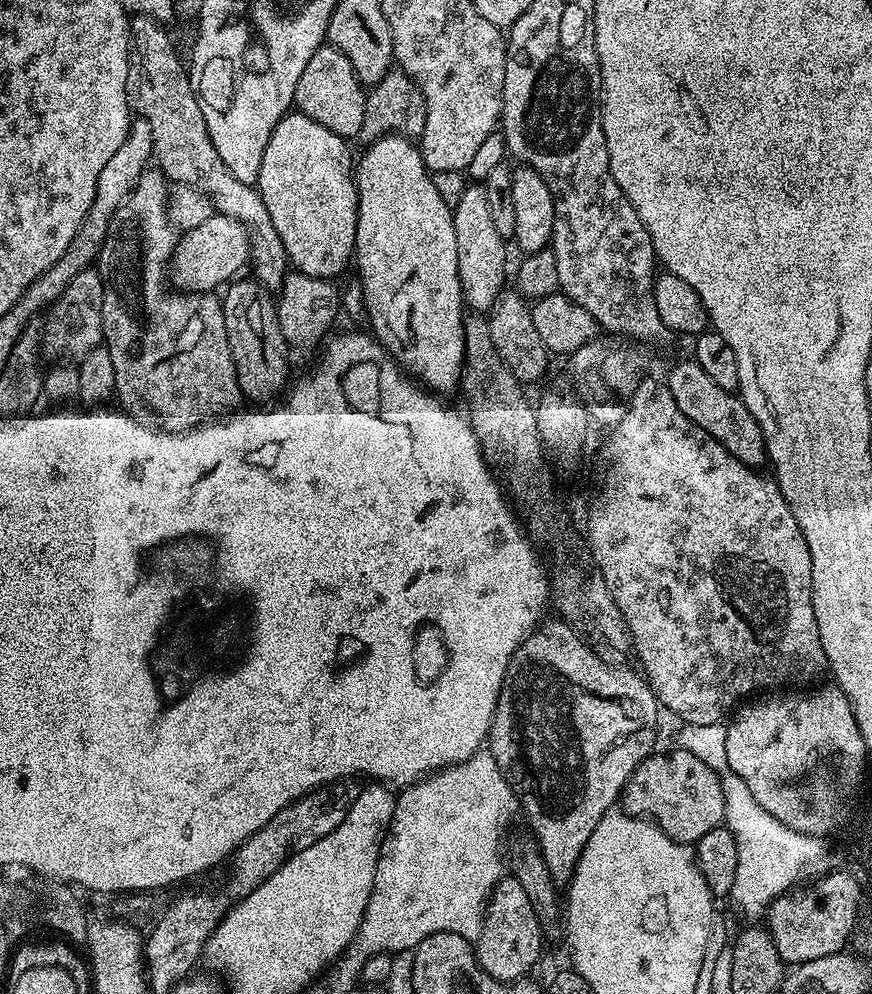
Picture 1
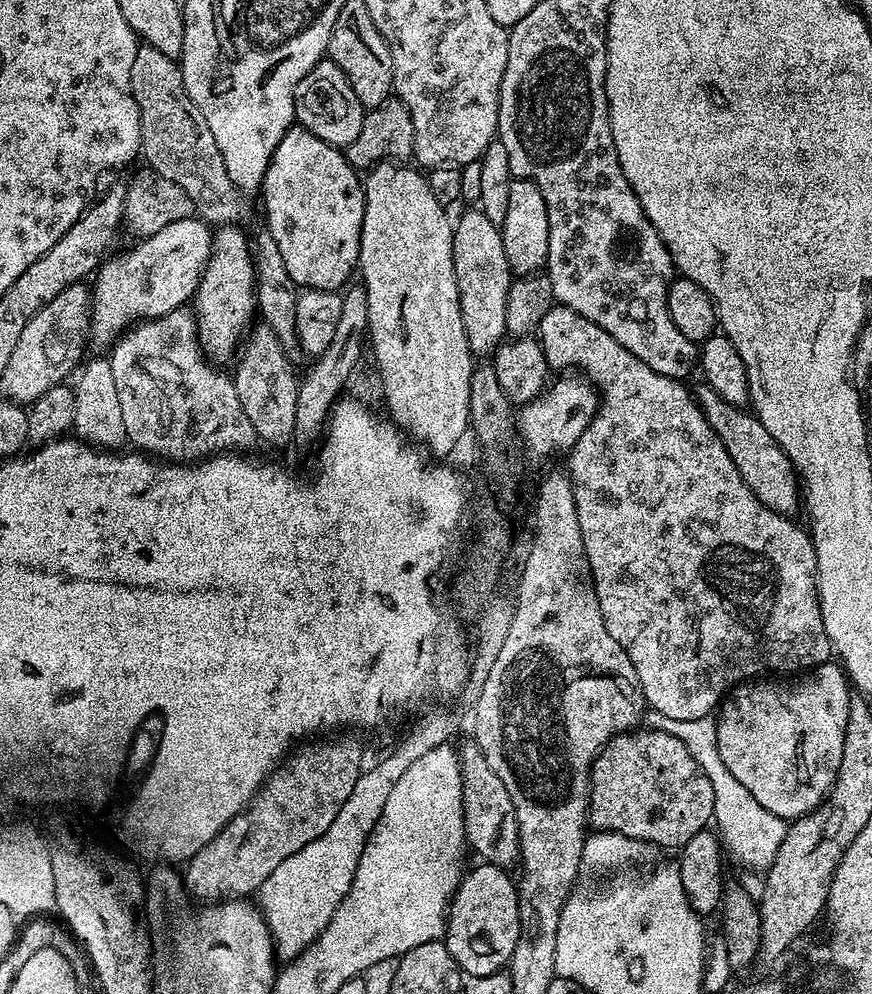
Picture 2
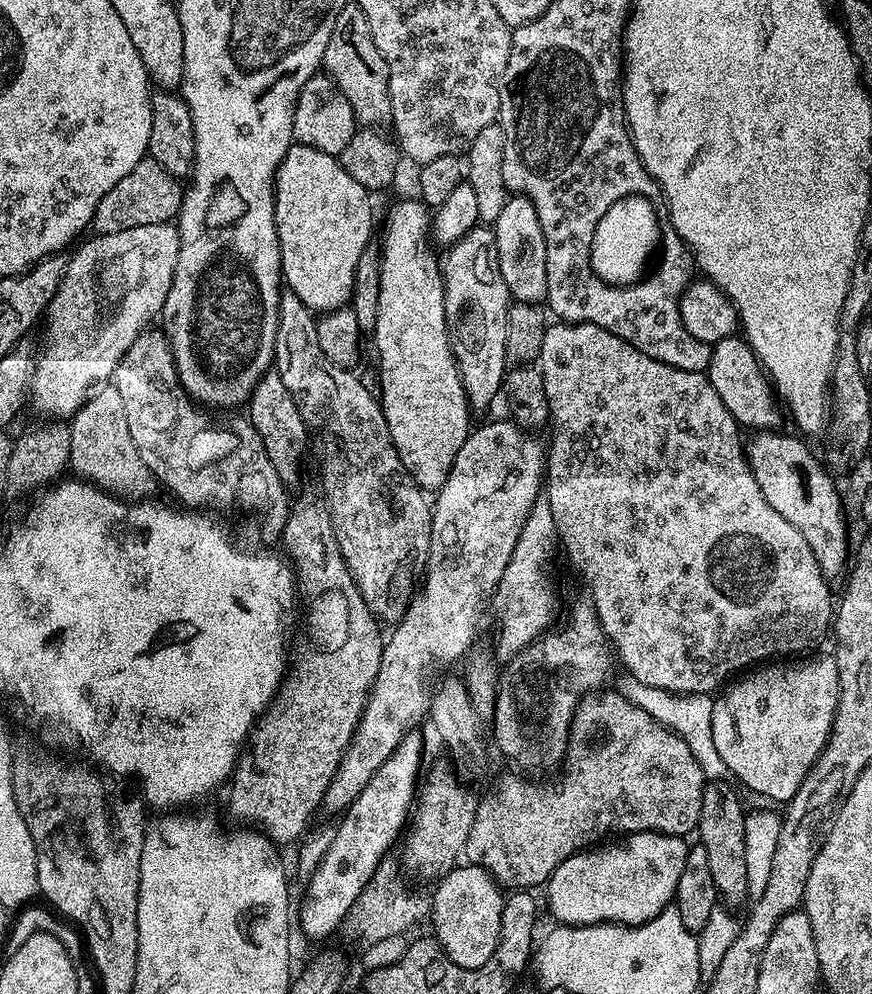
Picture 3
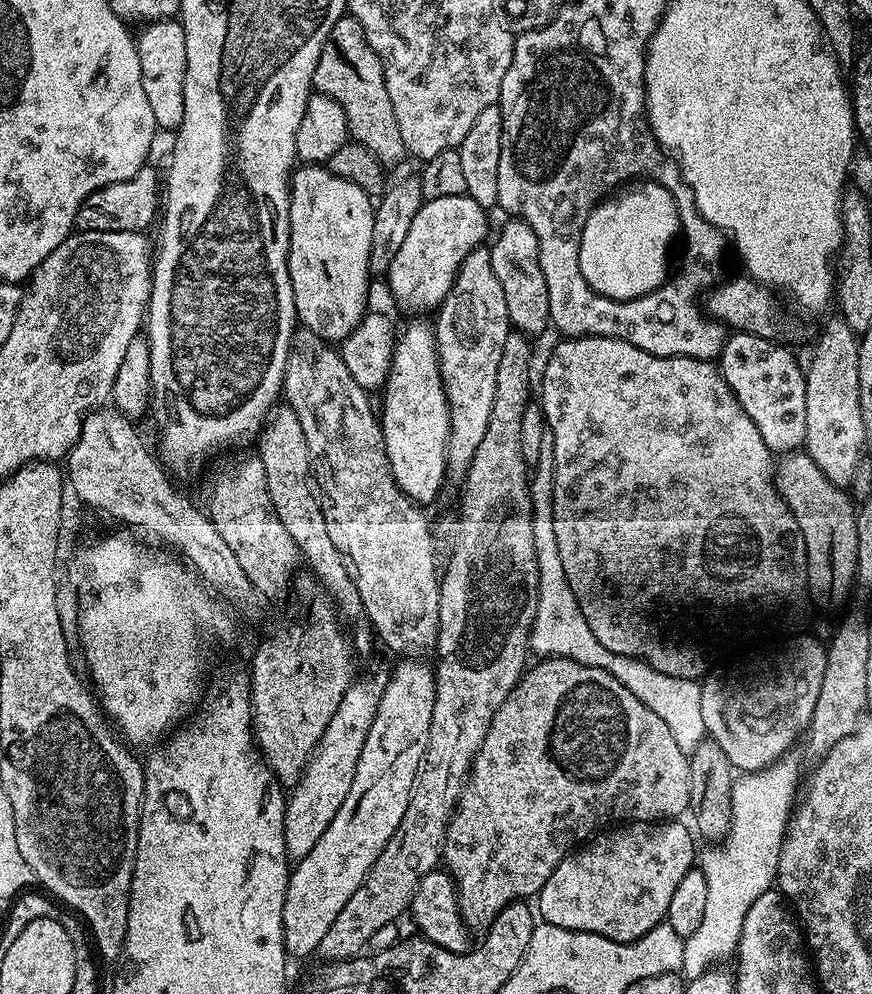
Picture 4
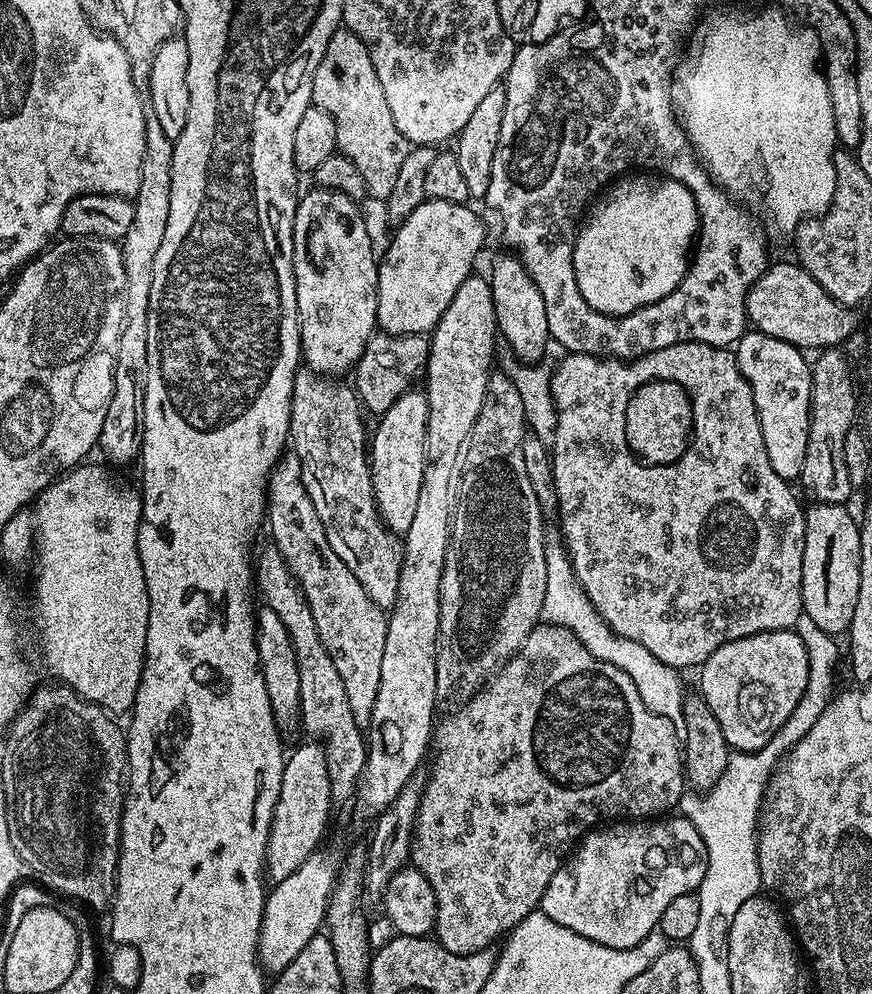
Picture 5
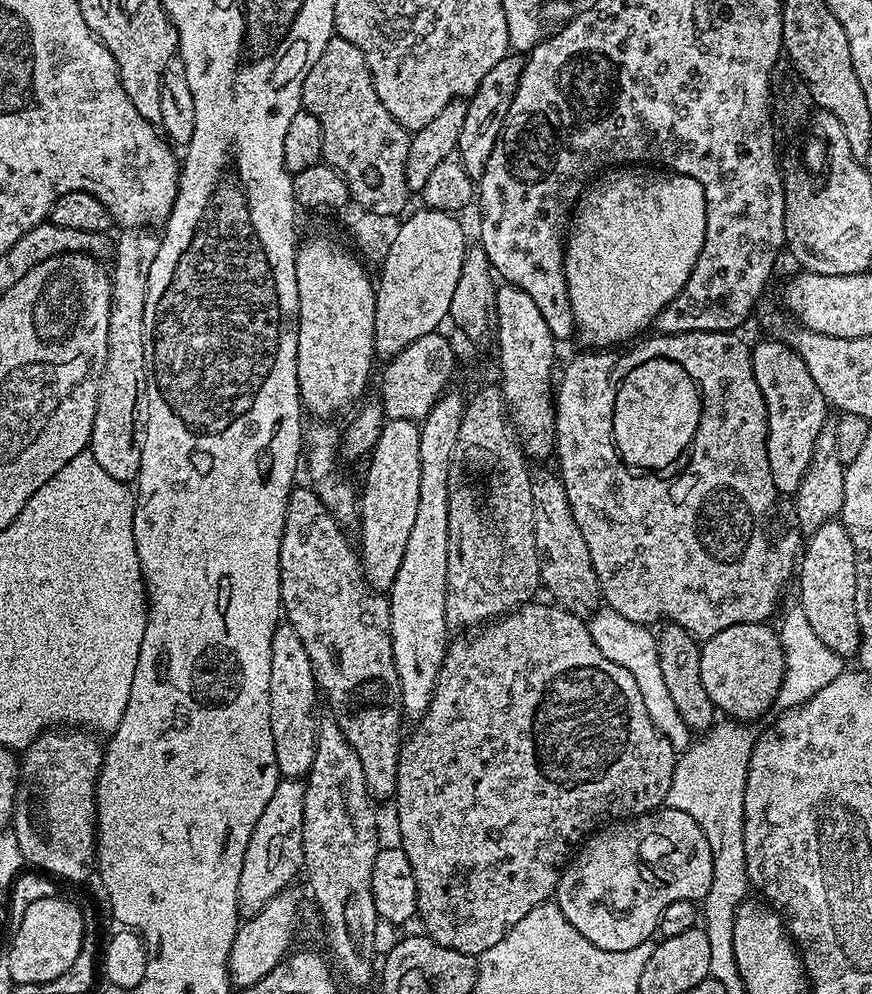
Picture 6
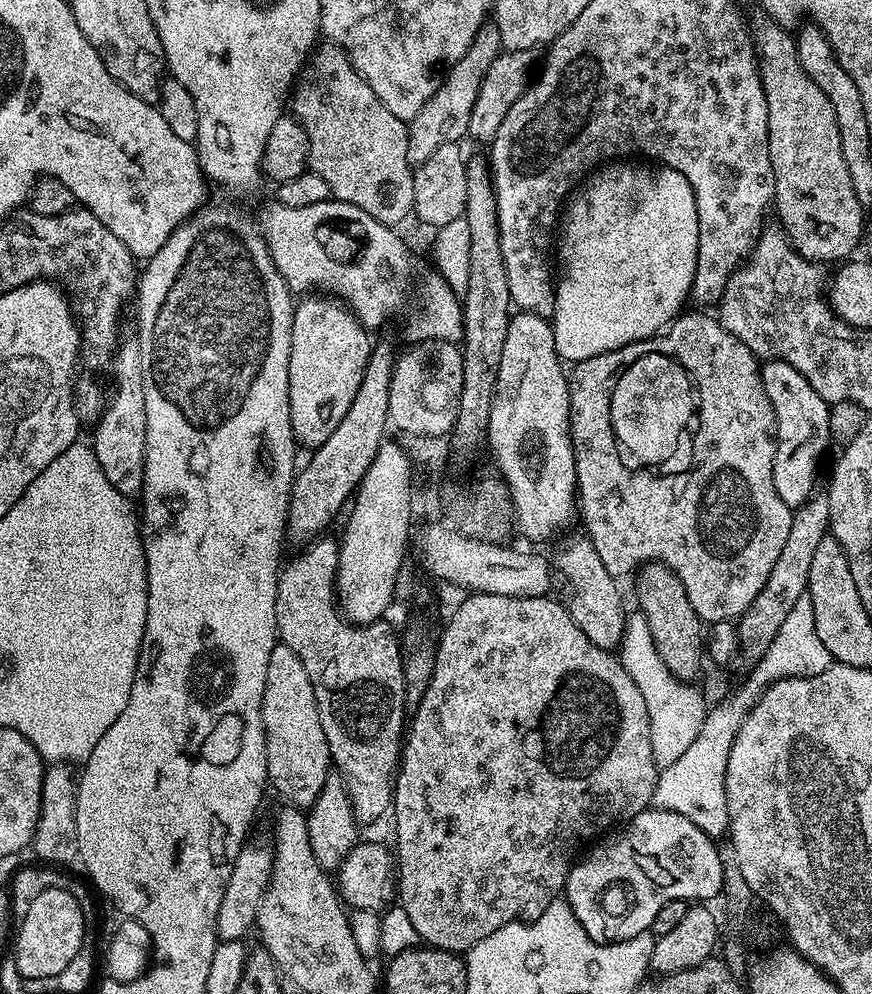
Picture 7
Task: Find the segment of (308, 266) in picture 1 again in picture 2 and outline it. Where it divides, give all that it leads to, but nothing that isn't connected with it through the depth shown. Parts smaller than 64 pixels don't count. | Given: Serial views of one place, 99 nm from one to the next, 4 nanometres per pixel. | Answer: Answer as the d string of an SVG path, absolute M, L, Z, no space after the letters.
M299 126L288 128L268 163L263 192L264 216L268 219L266 231L274 238L297 289L313 288L323 292L343 289L353 279L352 272L354 276L360 262L364 221L364 185L347 155L332 144L322 142L322 138L310 134L310 130Z

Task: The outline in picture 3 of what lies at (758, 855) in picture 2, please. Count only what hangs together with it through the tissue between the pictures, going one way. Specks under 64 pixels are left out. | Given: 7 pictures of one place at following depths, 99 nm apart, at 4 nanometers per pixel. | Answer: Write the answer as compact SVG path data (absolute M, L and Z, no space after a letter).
M627 674L621 675L621 677L620 685L618 685L620 695L630 702L634 702L634 706L646 710L646 714L650 714L650 718L654 718L671 732L678 733L686 742L686 746L690 746L690 754L694 754L694 758L698 758L698 766L702 766L704 775L709 781L719 780L729 775L728 767L722 762L722 754L718 754L718 750L714 747L713 697L711 695L702 692L691 694L667 692L661 688L646 686Z

